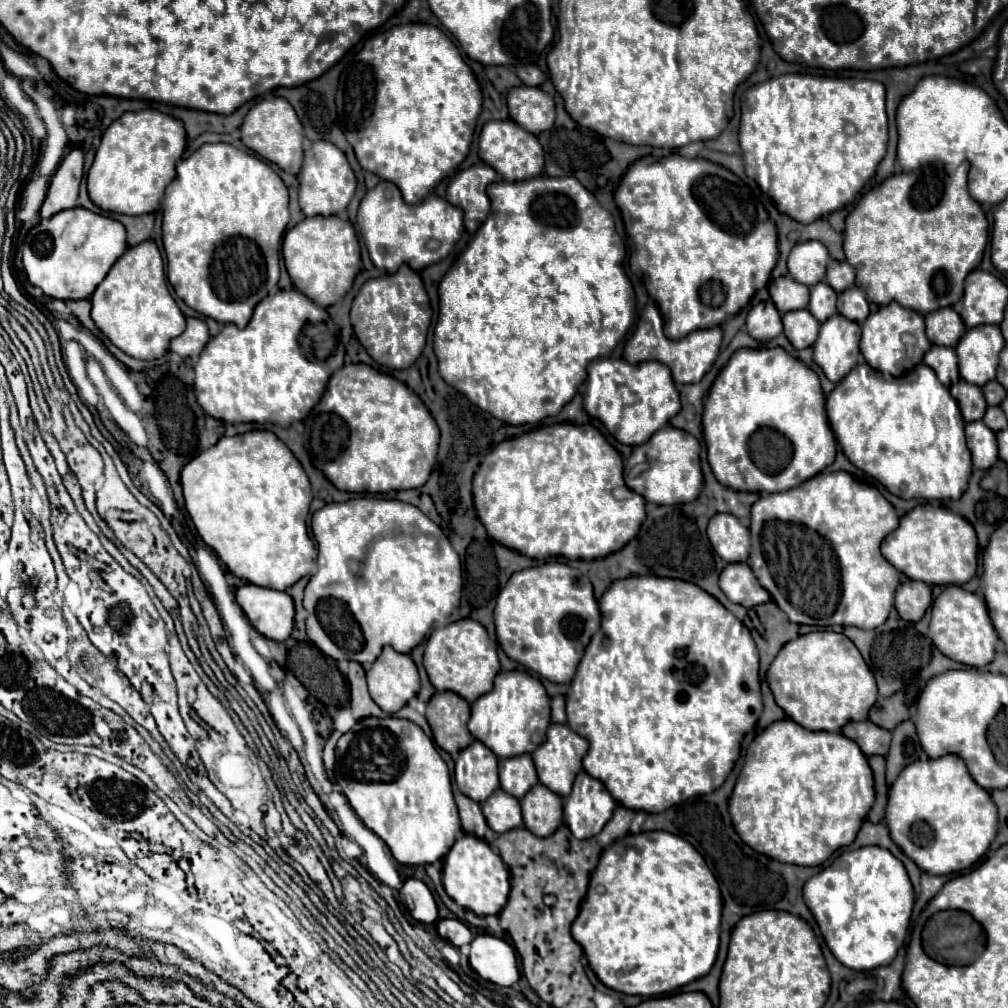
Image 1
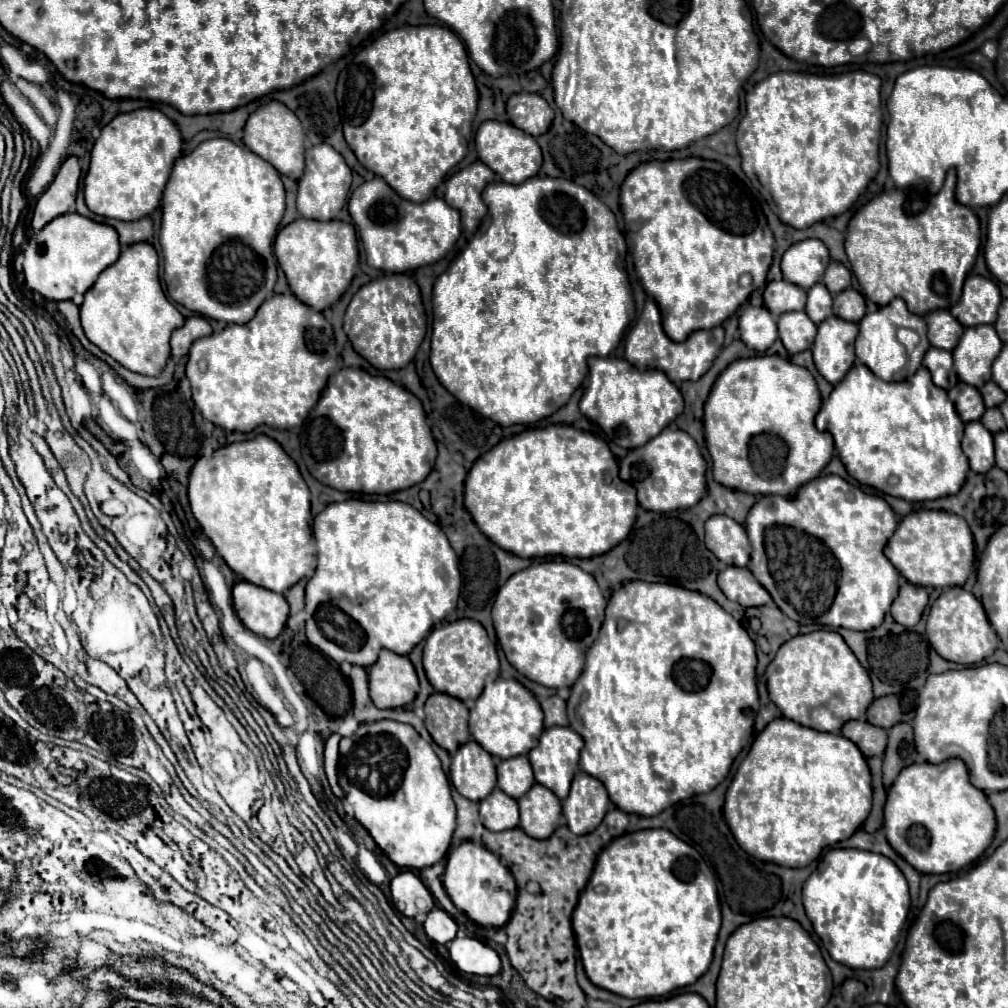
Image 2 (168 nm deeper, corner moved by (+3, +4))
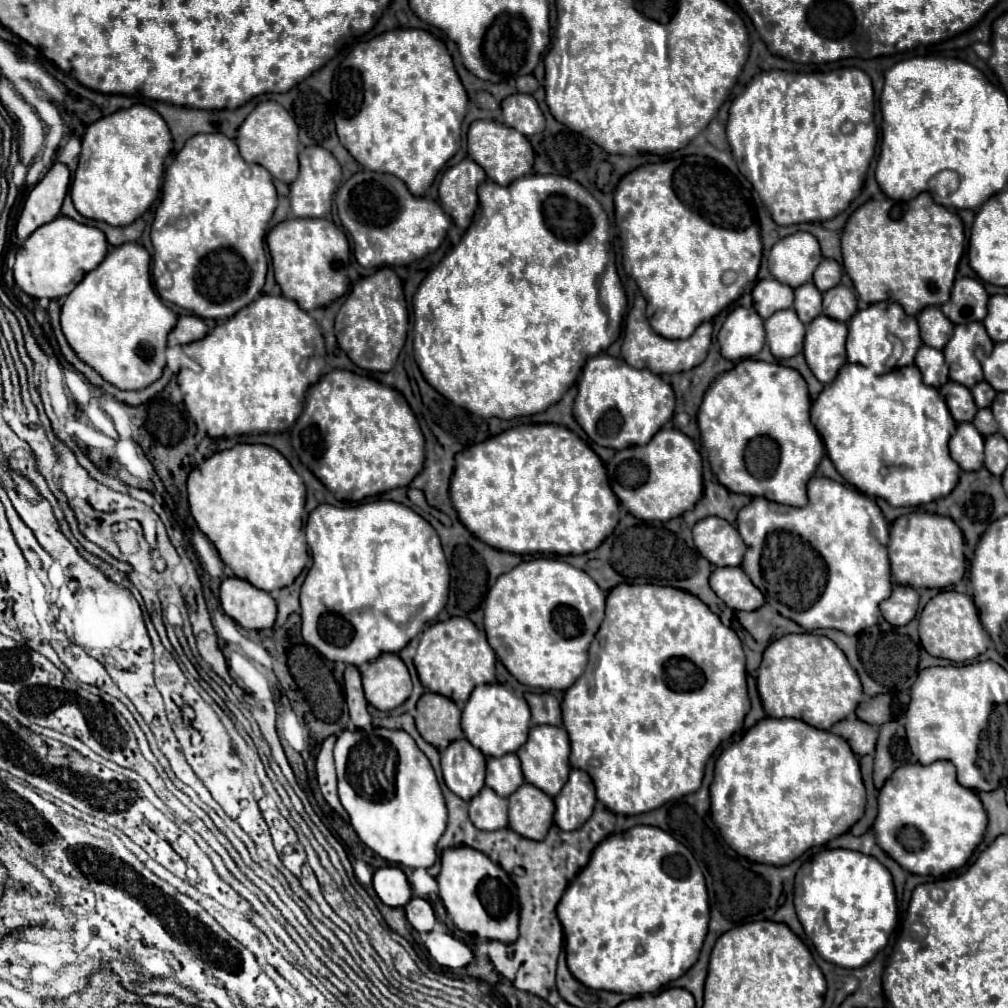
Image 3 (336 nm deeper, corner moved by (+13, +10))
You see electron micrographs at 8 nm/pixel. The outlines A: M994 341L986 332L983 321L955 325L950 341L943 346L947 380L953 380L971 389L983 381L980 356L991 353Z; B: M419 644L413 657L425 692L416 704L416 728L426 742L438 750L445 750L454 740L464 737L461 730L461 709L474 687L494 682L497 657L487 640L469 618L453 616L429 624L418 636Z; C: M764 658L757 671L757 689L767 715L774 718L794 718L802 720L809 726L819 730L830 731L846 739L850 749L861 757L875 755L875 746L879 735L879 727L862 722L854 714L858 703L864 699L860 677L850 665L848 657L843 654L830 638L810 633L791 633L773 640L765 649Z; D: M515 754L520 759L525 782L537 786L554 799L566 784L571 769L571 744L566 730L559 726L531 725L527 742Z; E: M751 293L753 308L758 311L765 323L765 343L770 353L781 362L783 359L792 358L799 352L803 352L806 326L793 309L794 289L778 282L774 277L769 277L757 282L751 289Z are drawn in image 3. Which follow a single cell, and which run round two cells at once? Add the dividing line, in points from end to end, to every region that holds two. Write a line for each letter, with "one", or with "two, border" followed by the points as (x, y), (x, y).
A: one
B: two, border (426, 691), (441, 693), (461, 706)
C: two, border (853, 714), (840, 719), (829, 730)
D: one
E: two, border (792, 307), (778, 309), (764, 320)

